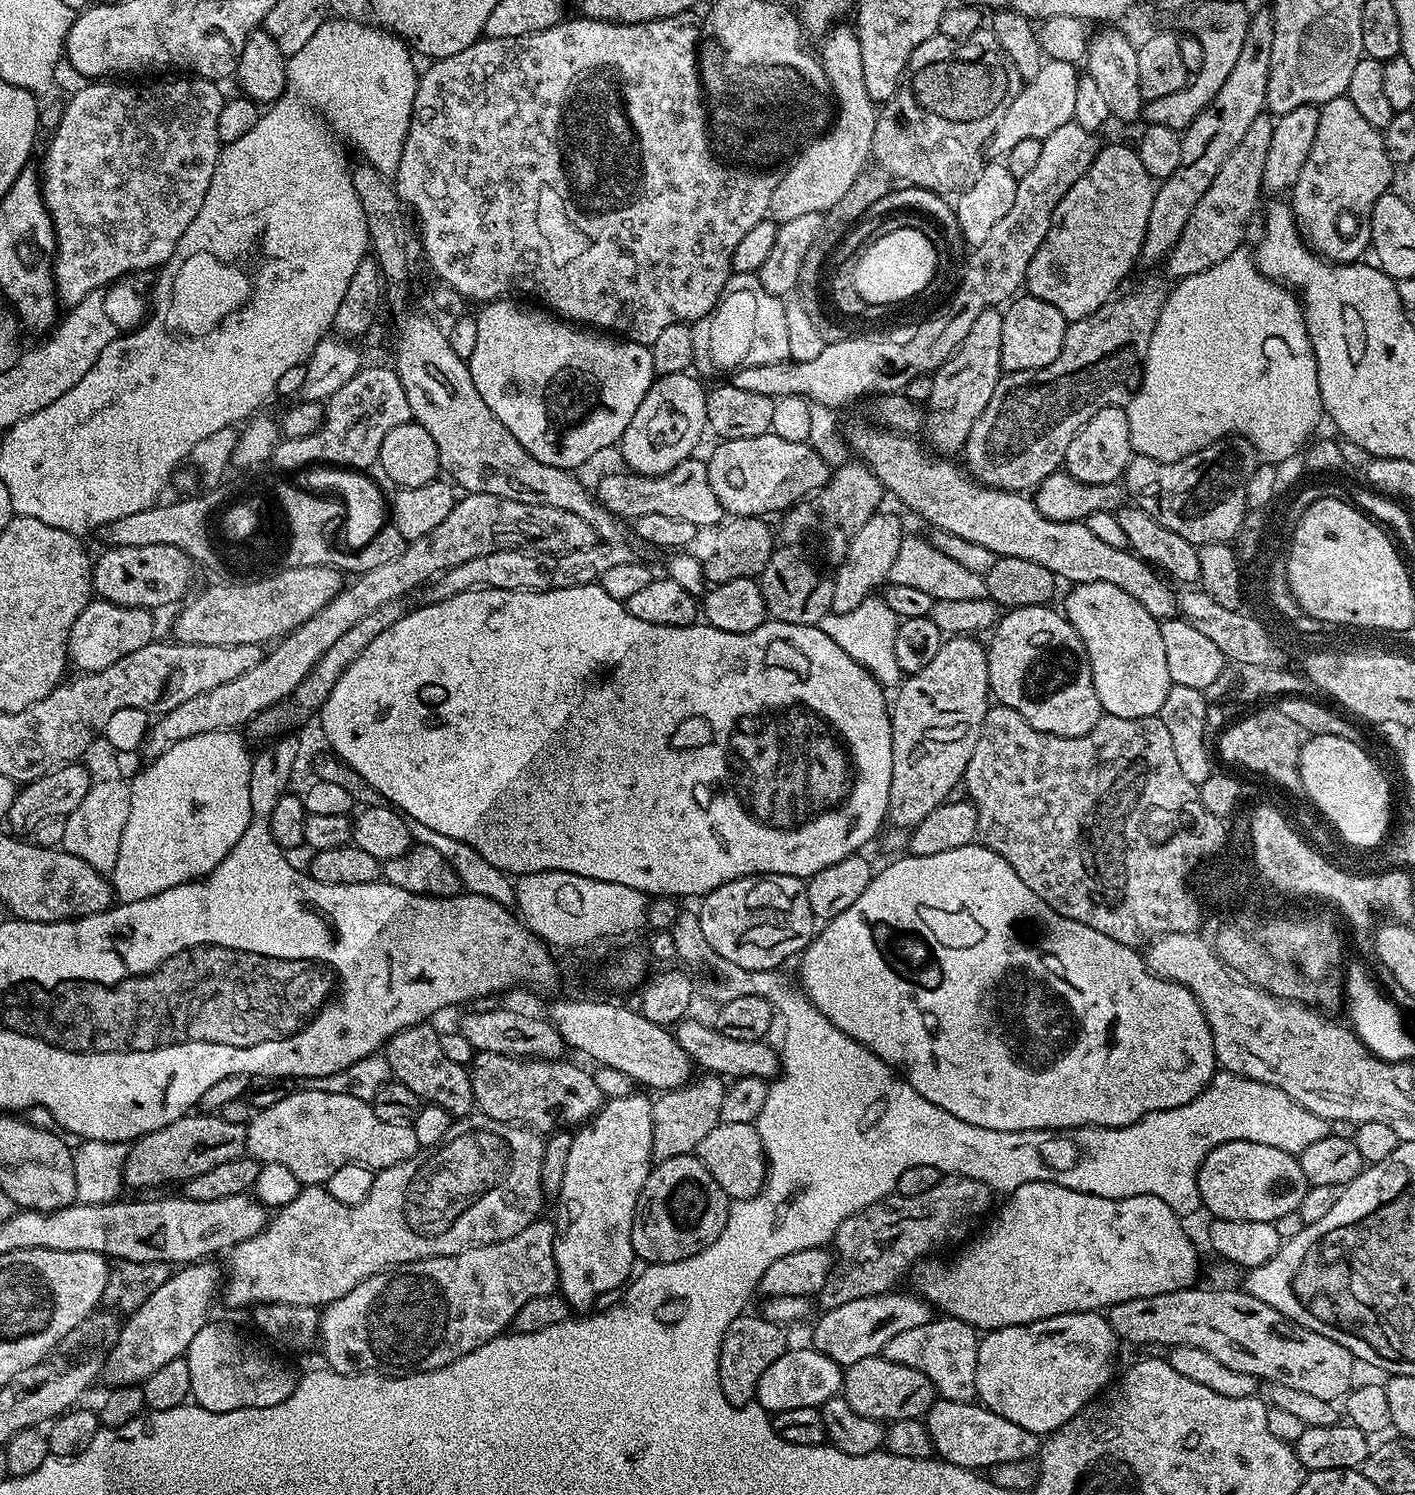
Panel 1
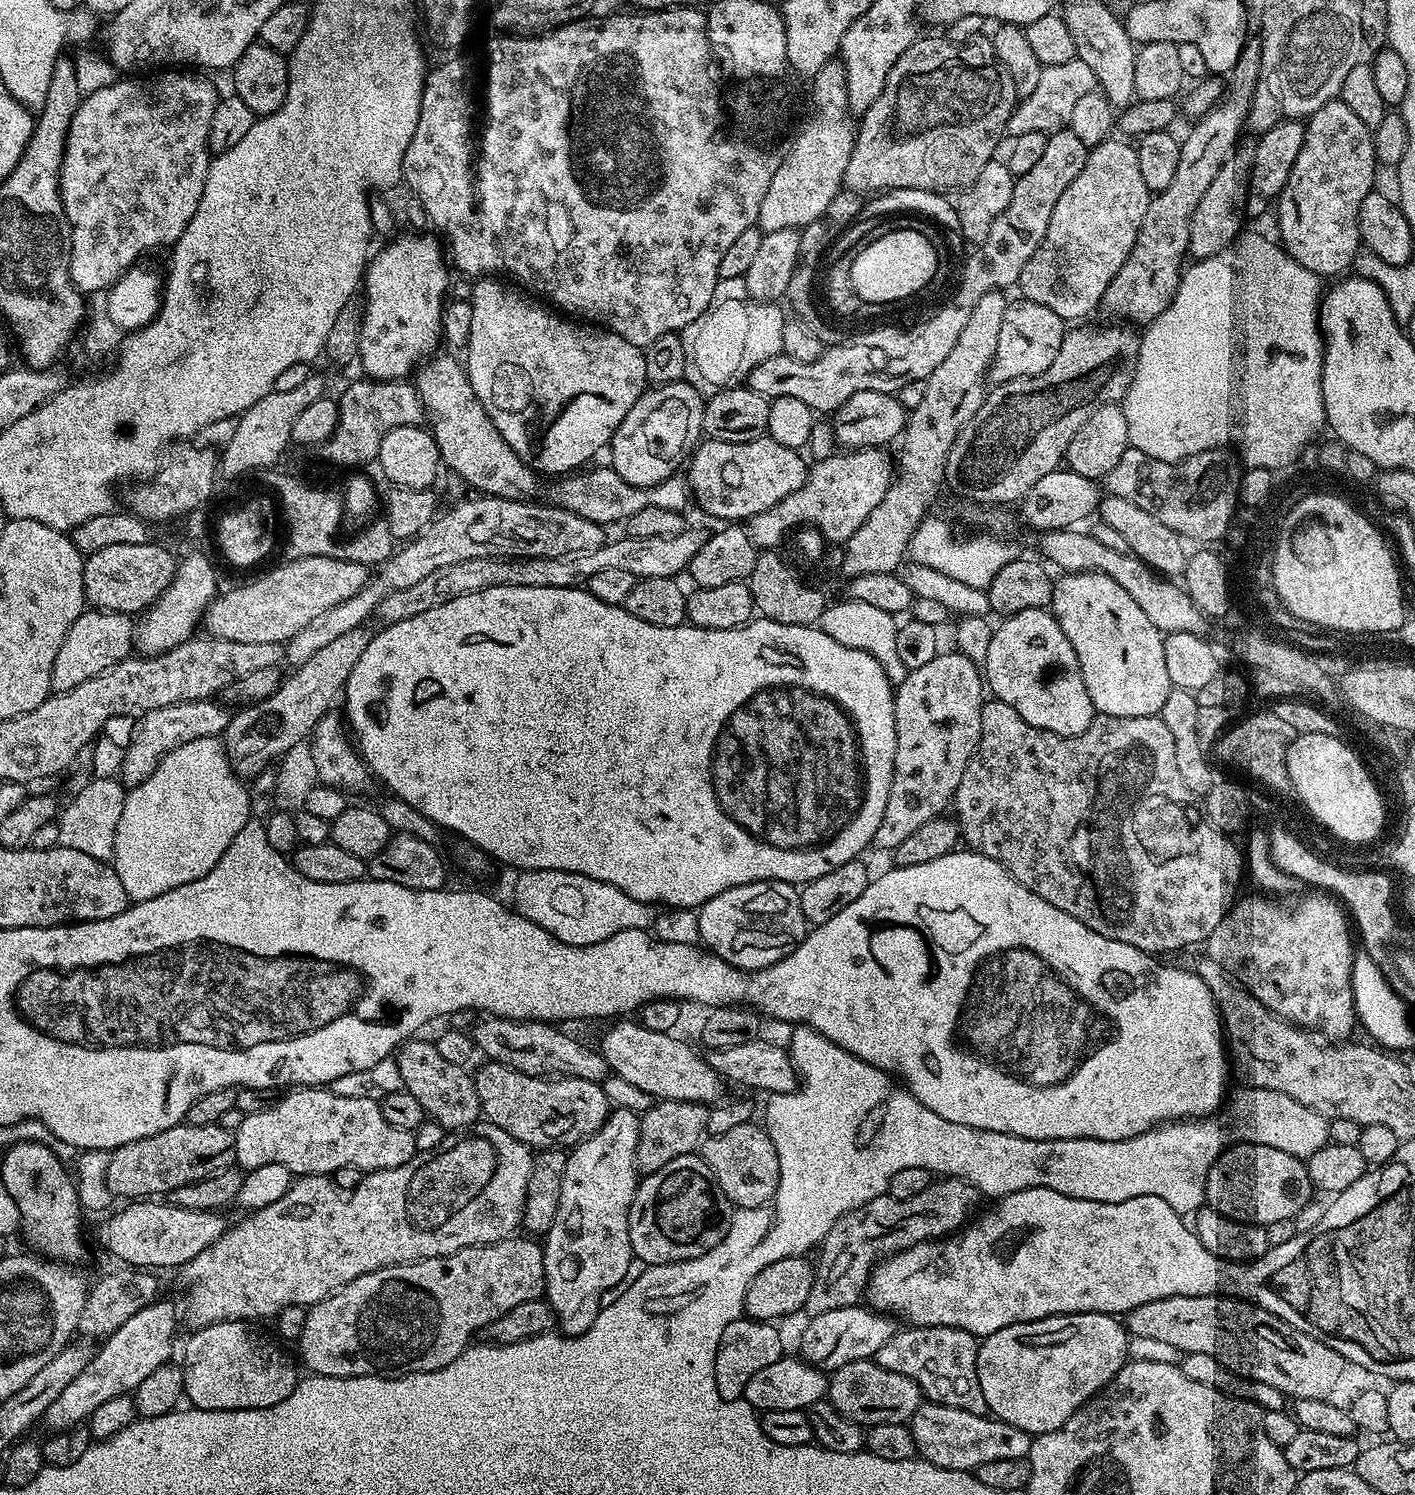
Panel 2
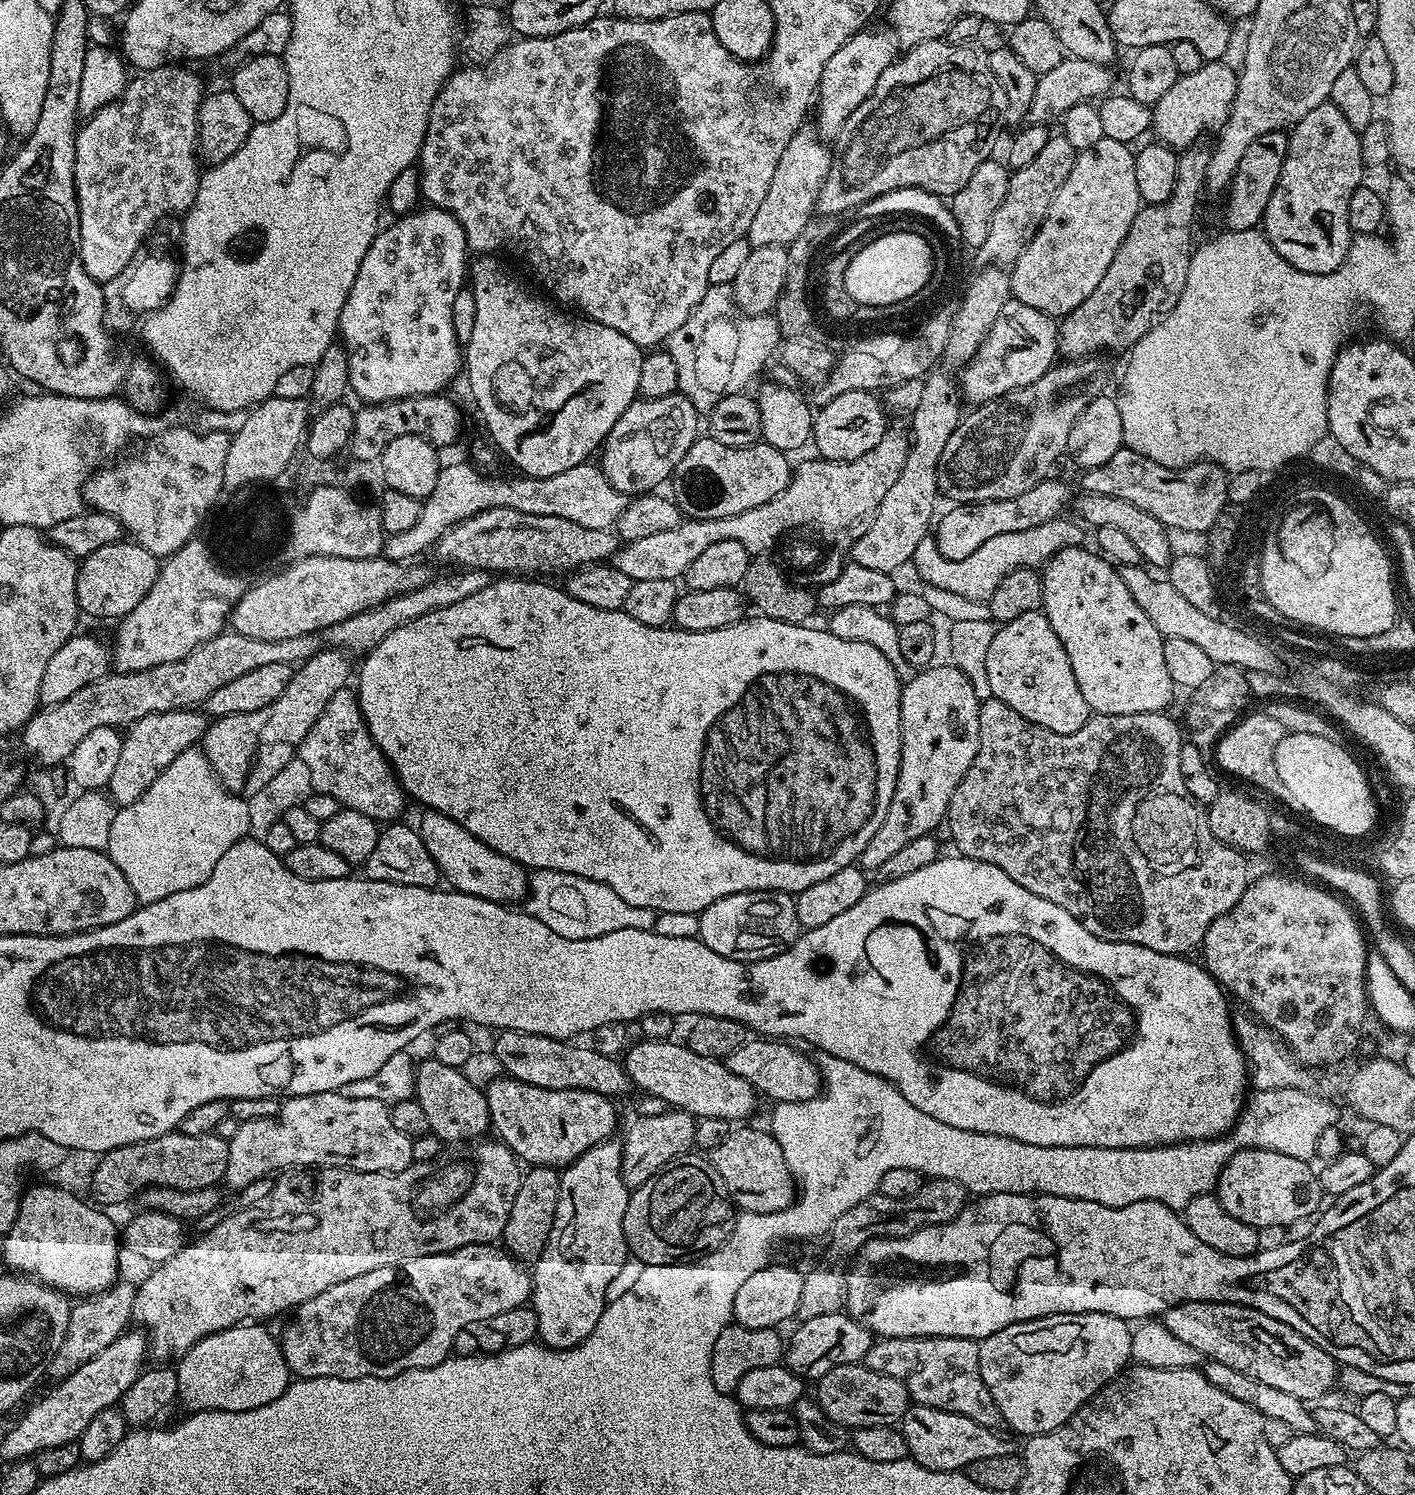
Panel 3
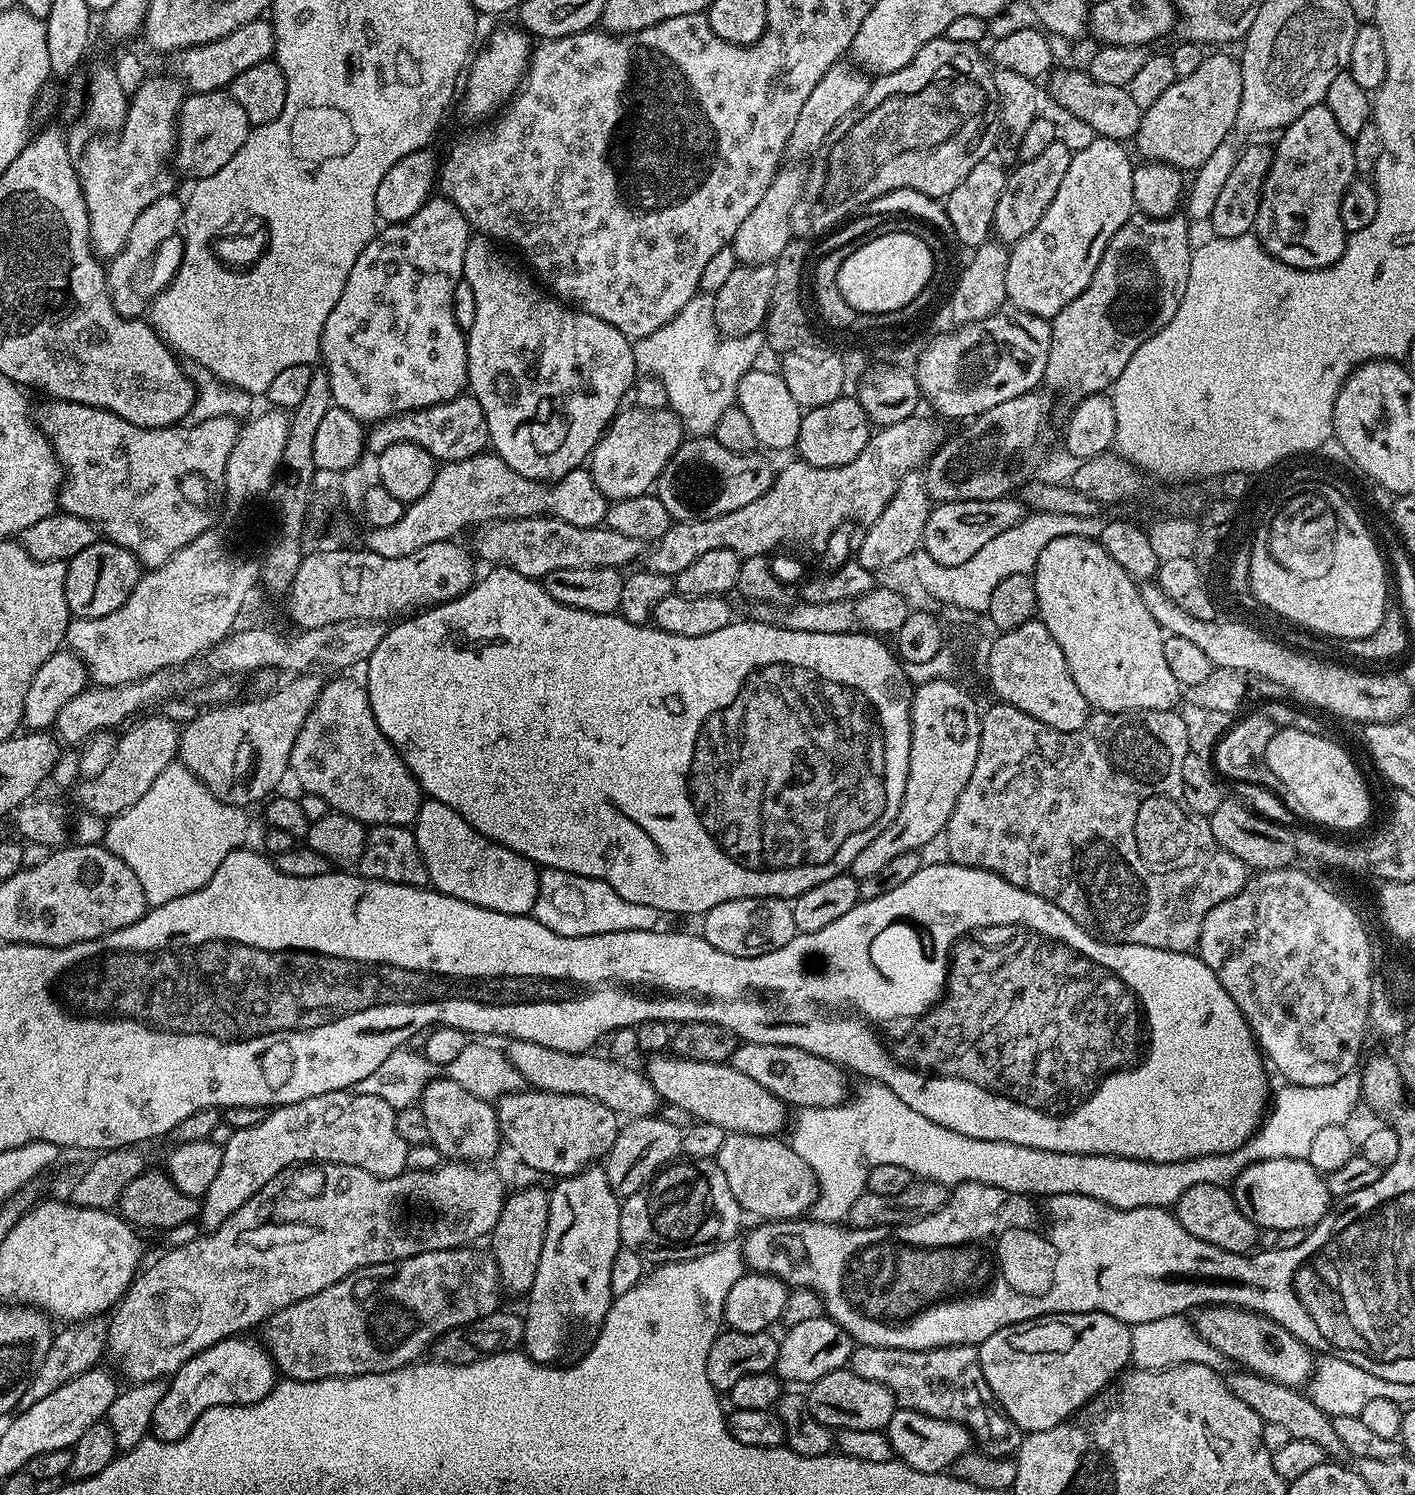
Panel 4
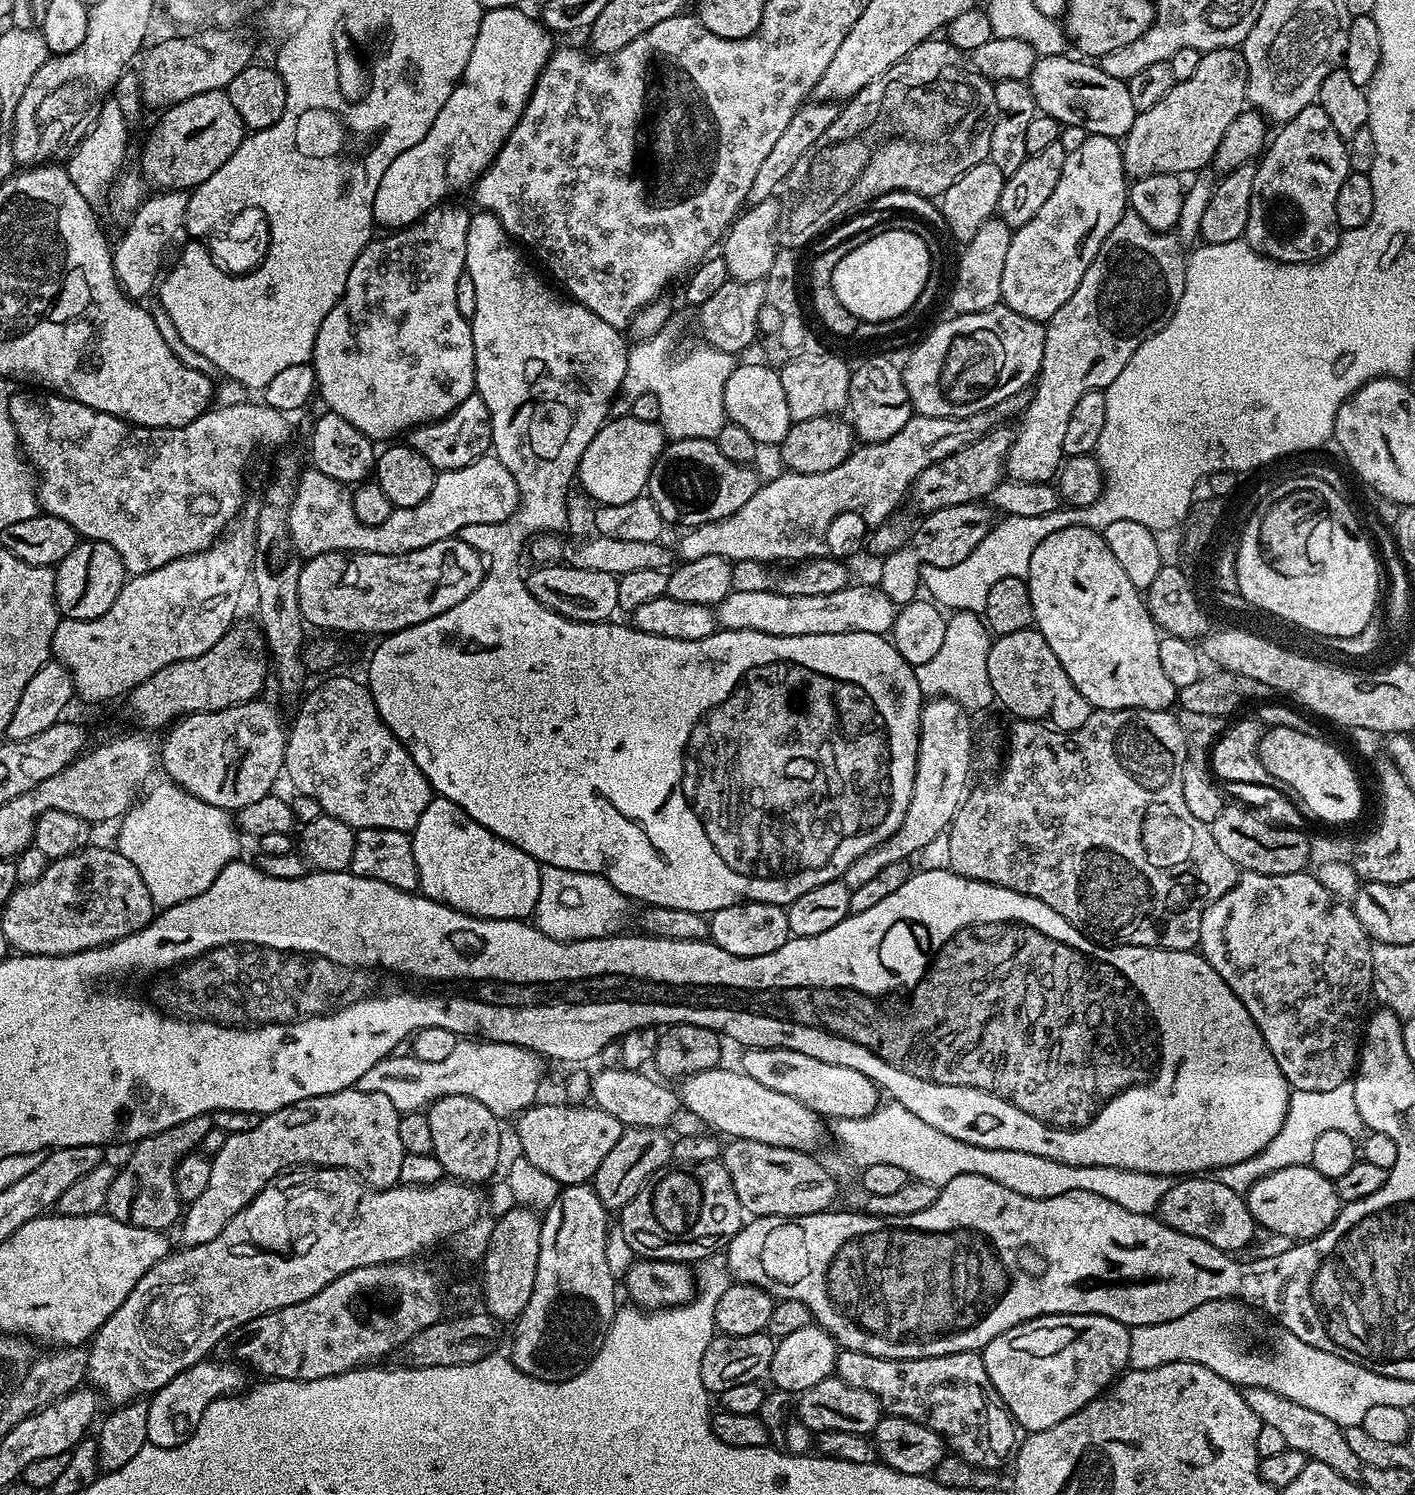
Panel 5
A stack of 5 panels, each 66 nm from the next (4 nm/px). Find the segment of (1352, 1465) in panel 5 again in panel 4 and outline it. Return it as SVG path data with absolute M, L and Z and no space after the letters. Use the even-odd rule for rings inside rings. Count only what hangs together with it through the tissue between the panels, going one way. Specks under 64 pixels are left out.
M1232 1371L1236 1372L1227 1373L1226 1376L1228 1388L1238 1399L1246 1402L1246 1406L1250 1406L1250 1410L1254 1410L1254 1414L1258 1414L1258 1418L1265 1424L1275 1422L1286 1430L1290 1430L1292 1438L1304 1438L1309 1442L1318 1442L1318 1446L1322 1446L1325 1457L1340 1458L1345 1455L1342 1442L1332 1425L1332 1417L1324 1413L1318 1406L1314 1406L1312 1399L1300 1388L1287 1388L1278 1382L1259 1376L1257 1372Z

